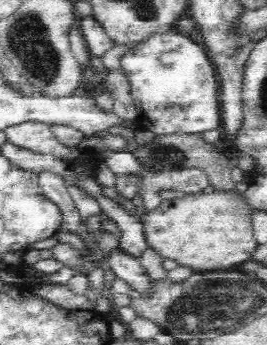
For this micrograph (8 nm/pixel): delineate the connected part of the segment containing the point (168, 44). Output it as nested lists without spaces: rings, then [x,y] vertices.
[[[169,31],[169,33],[159,33],[158,35],[151,35],[151,37],[145,39],[139,43],[133,50],[128,50],[120,57],[121,68],[123,68],[126,80],[133,89],[134,98],[136,100],[139,118],[144,118],[143,123],[147,123],[148,131],[155,134],[170,134],[173,132],[181,132],[188,134],[204,134],[207,131],[211,131],[218,127],[218,97],[217,97],[217,84],[215,83],[215,69],[208,57],[205,57],[205,49],[201,49],[195,41],[191,41],[191,37],[187,35],[181,35],[179,31]]]

